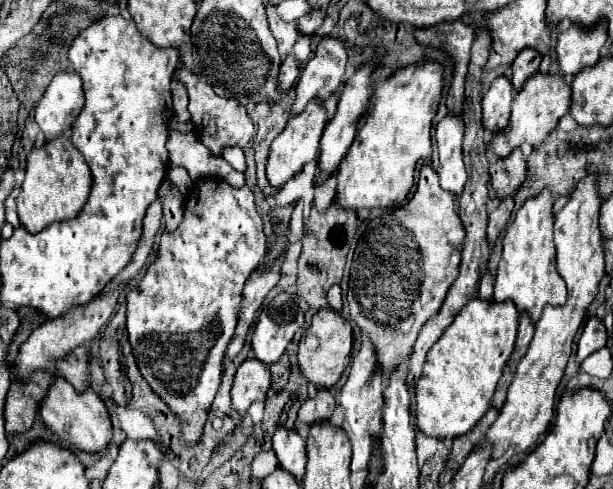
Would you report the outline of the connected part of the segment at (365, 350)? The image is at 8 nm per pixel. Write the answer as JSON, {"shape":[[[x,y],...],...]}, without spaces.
{"shape":[[[364,340],[360,352],[354,354],[354,358],[352,358],[348,382],[344,384],[344,388],[340,392],[340,404],[346,406],[346,418],[344,418],[342,428],[346,430],[346,434],[350,436],[350,442],[352,442],[350,470],[352,472],[366,470],[370,454],[372,454],[372,436],[380,432],[380,414],[382,414],[382,410],[380,410],[382,408],[382,380],[376,372],[376,354],[374,354],[374,346],[370,340]]]}

